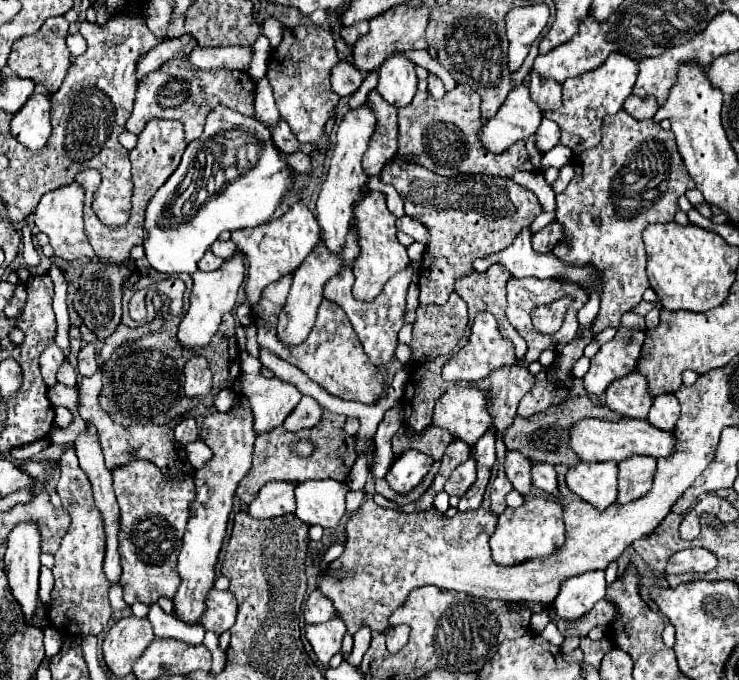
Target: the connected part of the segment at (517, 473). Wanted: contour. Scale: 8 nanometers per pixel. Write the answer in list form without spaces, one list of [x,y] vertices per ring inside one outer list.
[[[508,450],[506,452],[506,464],[504,464],[504,474],[510,480],[510,484],[514,486],[514,490],[518,490],[520,494],[530,494],[532,490],[532,482],[530,482],[530,466],[532,462],[528,458],[524,458],[518,452]]]

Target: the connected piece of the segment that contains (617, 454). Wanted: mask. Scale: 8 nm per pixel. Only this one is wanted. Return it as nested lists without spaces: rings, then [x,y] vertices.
[[[586,418],[582,422],[572,424],[568,434],[568,444],[572,452],[580,460],[592,460],[592,462],[622,462],[630,456],[670,456],[674,452],[674,436],[672,432],[658,430],[648,420],[632,420],[632,418],[620,418],[618,422],[606,422],[598,418]]]

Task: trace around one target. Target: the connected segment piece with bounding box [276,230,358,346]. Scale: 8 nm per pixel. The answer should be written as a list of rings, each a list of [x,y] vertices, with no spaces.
[[[354,230],[348,232],[348,242],[346,242],[346,250],[342,254],[326,254],[326,246],[322,246],[322,242],[312,250],[312,254],[308,258],[304,258],[302,266],[298,266],[298,270],[292,274],[292,286],[286,298],[286,304],[278,316],[278,326],[276,326],[276,336],[284,346],[296,346],[302,344],[312,326],[314,326],[314,318],[316,318],[316,310],[322,302],[322,286],[326,282],[326,278],[332,278],[334,274],[338,274],[338,268],[342,268],[342,262],[352,264],[354,258],[358,256],[358,242],[354,242]]]

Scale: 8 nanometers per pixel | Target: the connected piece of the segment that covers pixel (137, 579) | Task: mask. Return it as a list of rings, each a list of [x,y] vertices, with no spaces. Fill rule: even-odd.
[[[130,462],[130,466],[118,468],[112,472],[114,476],[114,490],[116,490],[116,498],[118,498],[118,506],[122,512],[120,518],[120,556],[122,556],[122,576],[120,576],[120,584],[124,588],[124,602],[126,604],[134,604],[134,602],[144,602],[144,604],[154,604],[158,598],[166,596],[166,598],[174,598],[176,590],[178,590],[178,572],[176,572],[176,558],[178,558],[178,550],[182,548],[182,534],[188,522],[188,510],[190,510],[190,502],[194,500],[194,480],[182,476],[174,478],[174,482],[170,482],[170,486],[166,486],[166,482],[162,482],[162,474],[158,474],[158,470],[154,470],[154,466],[150,466],[148,462]]]

